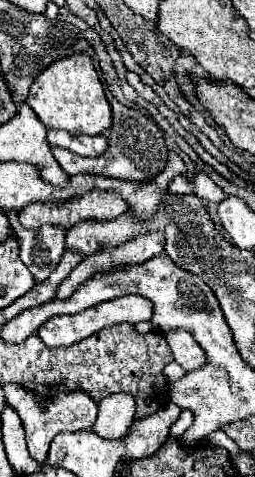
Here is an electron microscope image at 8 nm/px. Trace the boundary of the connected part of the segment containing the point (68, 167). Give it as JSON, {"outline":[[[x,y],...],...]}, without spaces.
{"outline":[[[106,90],[106,98],[112,106],[112,126],[108,130],[106,154],[100,154],[98,158],[84,158],[64,148],[52,146],[54,158],[58,160],[62,170],[70,176],[78,172],[92,172],[92,174],[102,174],[102,176],[112,176],[112,178],[122,178],[122,180],[132,180],[132,182],[152,180],[158,172],[162,172],[168,158],[168,148],[166,148],[160,126],[144,112],[120,104],[108,90]]]}

